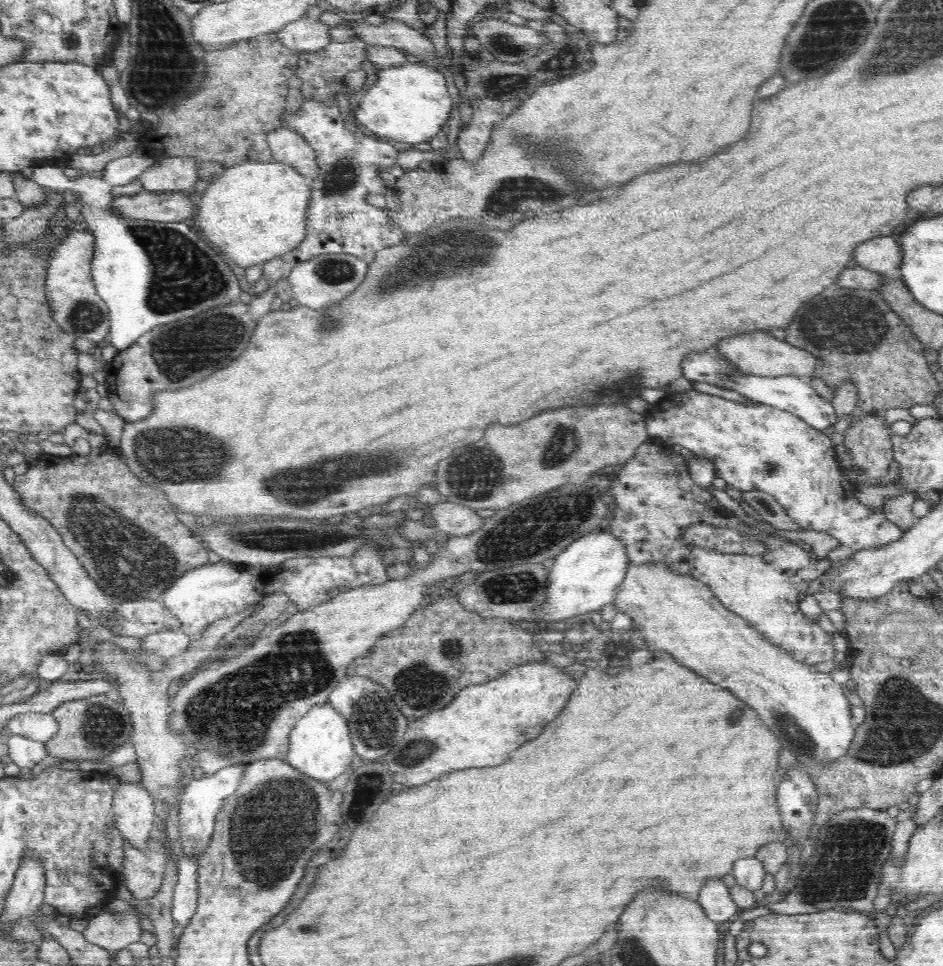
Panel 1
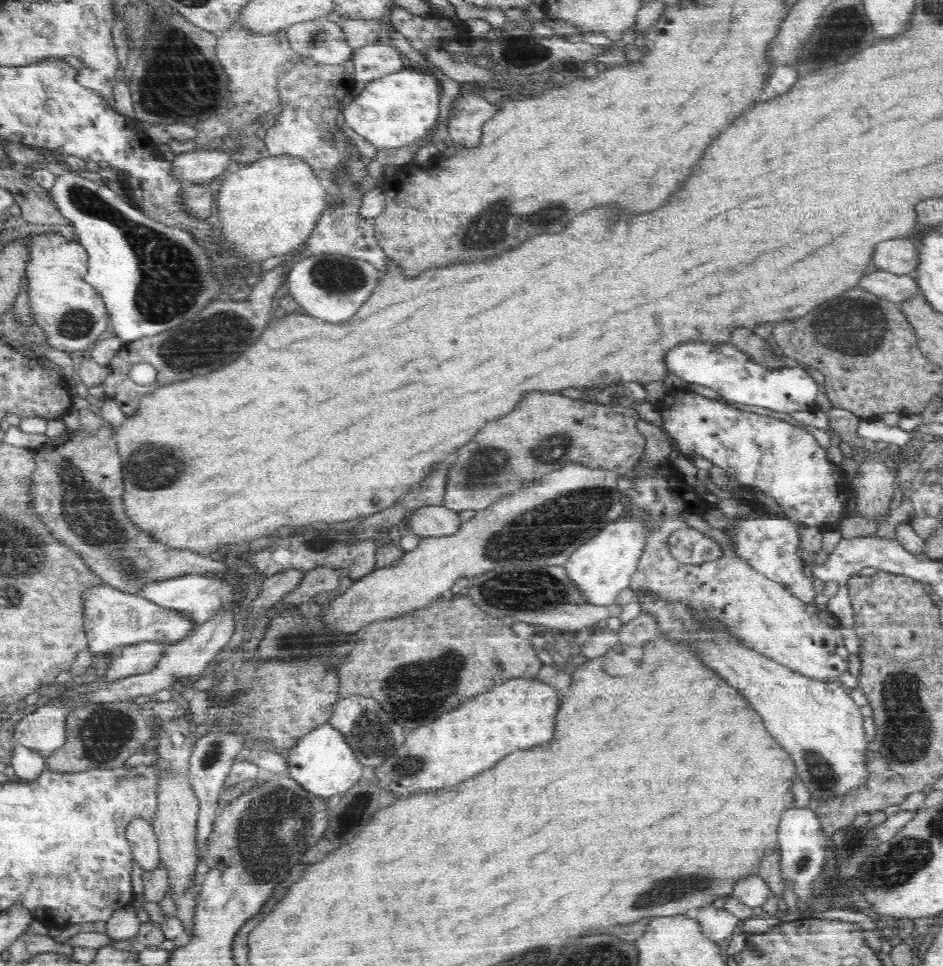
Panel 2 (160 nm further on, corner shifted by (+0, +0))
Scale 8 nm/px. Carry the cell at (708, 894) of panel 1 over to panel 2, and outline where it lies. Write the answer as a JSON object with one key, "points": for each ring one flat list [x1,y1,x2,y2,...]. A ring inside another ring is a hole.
{"points":[[711,904,702,908,691,909,687,915,699,922,702,934,714,942,730,939,739,931,742,920,730,914,727,910,716,909]]}

